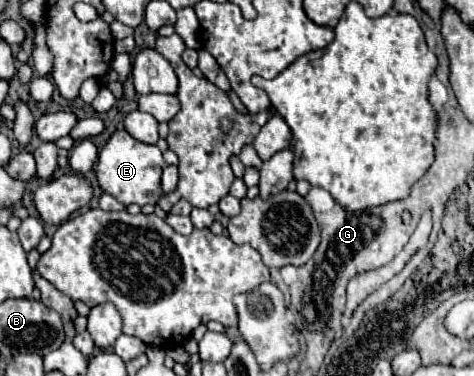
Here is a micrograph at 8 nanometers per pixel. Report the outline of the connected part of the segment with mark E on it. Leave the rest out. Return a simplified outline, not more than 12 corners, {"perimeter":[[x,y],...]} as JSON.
{"perimeter":[[117,129],[99,151],[99,187],[125,207],[161,197],[157,145]]}

